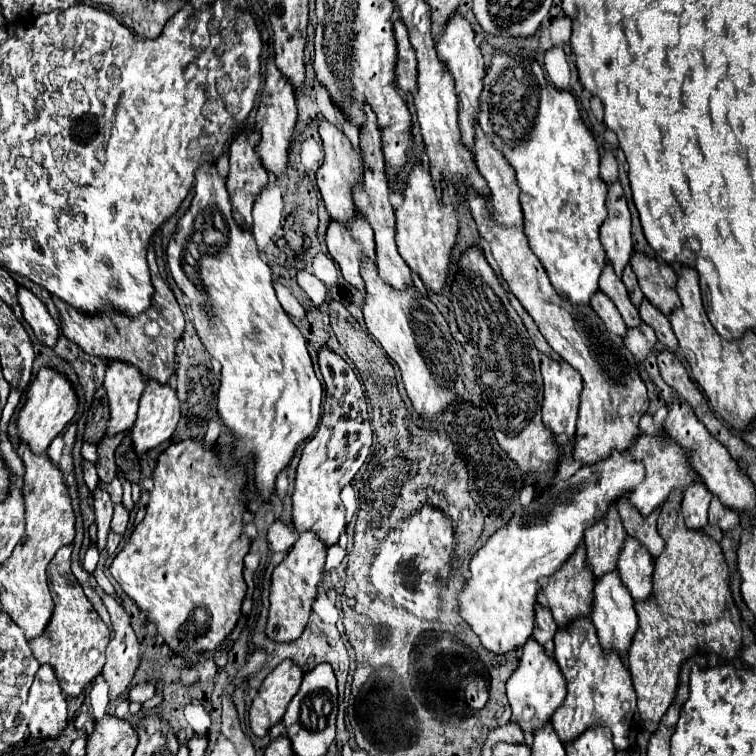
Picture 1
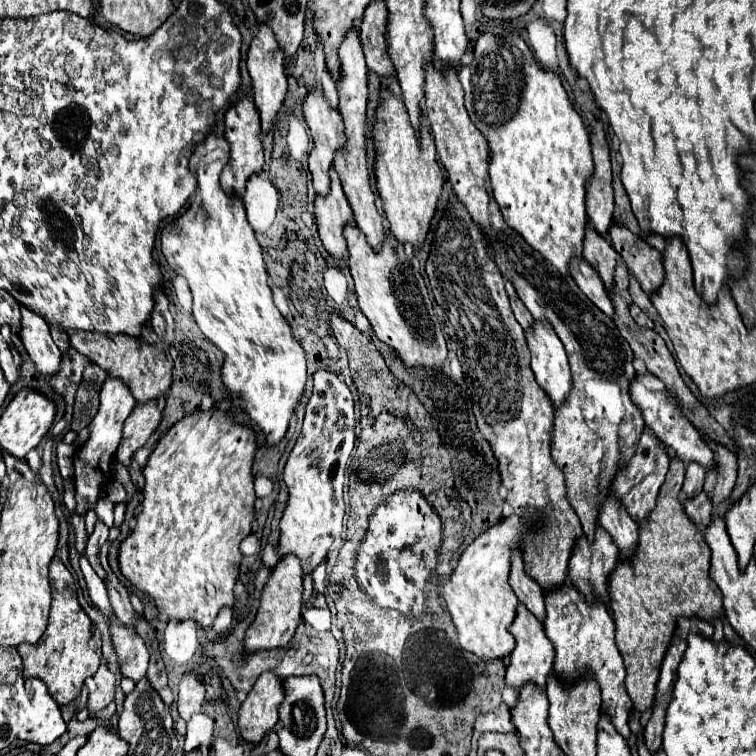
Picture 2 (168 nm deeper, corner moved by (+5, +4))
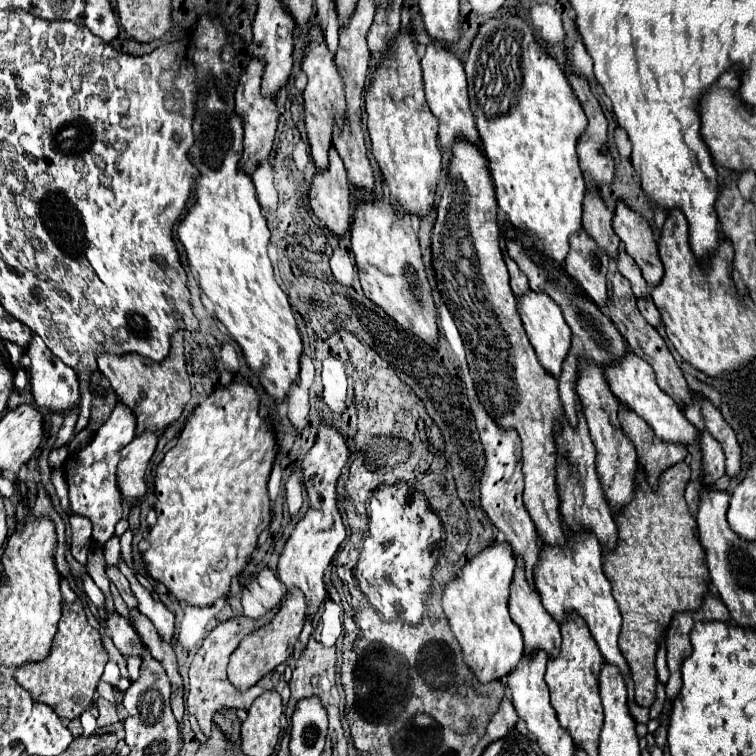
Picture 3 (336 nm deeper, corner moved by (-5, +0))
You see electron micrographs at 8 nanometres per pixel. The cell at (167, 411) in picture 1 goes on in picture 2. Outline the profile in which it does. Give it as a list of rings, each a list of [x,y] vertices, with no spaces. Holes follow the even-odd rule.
[[[146,402],[142,406],[136,406],[124,422],[124,432],[120,446],[116,450],[116,460],[128,468],[134,452],[148,442],[160,420],[162,412],[156,402]]]

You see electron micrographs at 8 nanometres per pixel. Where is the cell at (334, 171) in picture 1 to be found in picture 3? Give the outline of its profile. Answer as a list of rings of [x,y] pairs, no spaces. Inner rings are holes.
[[[314,28],[310,32],[310,44],[308,44],[304,60],[302,60],[302,70],[308,76],[308,84],[304,88],[304,122],[306,122],[306,130],[308,130],[310,150],[312,150],[316,172],[324,172],[328,168],[328,152],[332,148],[334,128],[344,126],[346,102],[344,102],[342,80],[340,80],[340,74],[336,72],[334,56],[330,54],[330,50],[326,46],[320,28]]]

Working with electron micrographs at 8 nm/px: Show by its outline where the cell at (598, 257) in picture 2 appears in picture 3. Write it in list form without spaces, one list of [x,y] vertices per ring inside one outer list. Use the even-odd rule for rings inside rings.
[[[588,188],[586,192],[586,202],[584,202],[584,214],[582,214],[582,224],[588,236],[602,248],[606,256],[616,260],[620,252],[620,238],[616,236],[612,228],[612,210]]]

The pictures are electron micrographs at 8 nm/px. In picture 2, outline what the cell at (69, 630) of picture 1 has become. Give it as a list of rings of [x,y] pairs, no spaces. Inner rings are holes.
[[[54,556],[50,564],[50,584],[52,584],[52,610],[46,632],[38,644],[20,644],[18,654],[24,664],[24,678],[38,678],[46,684],[50,696],[62,706],[70,704],[82,690],[84,680],[98,670],[102,660],[102,640],[98,628],[90,622],[86,612],[80,608],[76,598],[76,584],[68,568]]]

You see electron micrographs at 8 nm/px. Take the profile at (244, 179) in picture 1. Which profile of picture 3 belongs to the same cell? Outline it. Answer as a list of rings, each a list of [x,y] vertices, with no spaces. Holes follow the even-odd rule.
[[[252,58],[244,70],[244,74],[240,76],[240,84],[236,88],[236,114],[242,118],[242,126],[244,126],[244,156],[240,162],[240,168],[244,172],[248,172],[248,176],[270,158],[272,152],[272,142],[274,142],[274,134],[276,134],[276,124],[278,124],[278,110],[276,110],[276,102],[272,98],[264,98],[260,94],[260,78],[262,78],[262,70],[264,70],[264,62]]]

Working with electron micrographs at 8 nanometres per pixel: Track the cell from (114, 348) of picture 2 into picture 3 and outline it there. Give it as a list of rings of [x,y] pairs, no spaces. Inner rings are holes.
[[[174,332],[170,354],[162,362],[148,360],[134,352],[130,354],[98,354],[98,370],[110,380],[118,398],[130,406],[138,420],[138,432],[160,432],[170,426],[182,414],[186,402],[190,400],[190,382],[184,366],[184,348],[182,348],[182,332]]]

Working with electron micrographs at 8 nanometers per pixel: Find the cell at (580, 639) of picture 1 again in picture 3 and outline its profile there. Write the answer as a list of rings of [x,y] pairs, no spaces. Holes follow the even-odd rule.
[[[586,532],[586,536],[572,536],[570,534],[566,540],[566,548],[542,546],[540,564],[536,566],[536,588],[542,598],[544,608],[558,624],[564,624],[568,614],[578,614],[586,622],[604,660],[622,672],[624,682],[626,682],[626,690],[628,690],[628,700],[634,700],[634,684],[632,684],[630,668],[618,648],[618,634],[622,628],[622,616],[620,616],[618,604],[612,596],[610,582],[602,572],[600,544],[596,544],[596,538],[588,532]]]

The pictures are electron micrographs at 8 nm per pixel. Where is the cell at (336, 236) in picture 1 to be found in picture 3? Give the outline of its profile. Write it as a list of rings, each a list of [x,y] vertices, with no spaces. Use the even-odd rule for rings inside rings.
[[[330,150],[330,168],[314,174],[310,188],[310,206],[318,220],[336,236],[342,238],[350,230],[350,182],[338,152]]]

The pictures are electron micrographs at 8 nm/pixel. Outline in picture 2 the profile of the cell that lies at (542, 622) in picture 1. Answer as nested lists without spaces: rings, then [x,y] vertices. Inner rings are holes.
[[[512,550],[510,560],[510,586],[516,592],[518,600],[524,602],[524,606],[538,618],[544,620],[544,592],[536,580],[524,574],[524,560],[520,550]]]

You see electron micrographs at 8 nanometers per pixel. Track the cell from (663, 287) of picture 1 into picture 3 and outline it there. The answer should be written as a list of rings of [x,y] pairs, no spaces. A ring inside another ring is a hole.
[[[620,202],[614,214],[614,230],[624,242],[626,254],[632,256],[634,262],[640,266],[648,286],[658,286],[664,276],[664,266],[658,256],[658,244],[652,236],[652,228],[648,226],[648,222]]]

